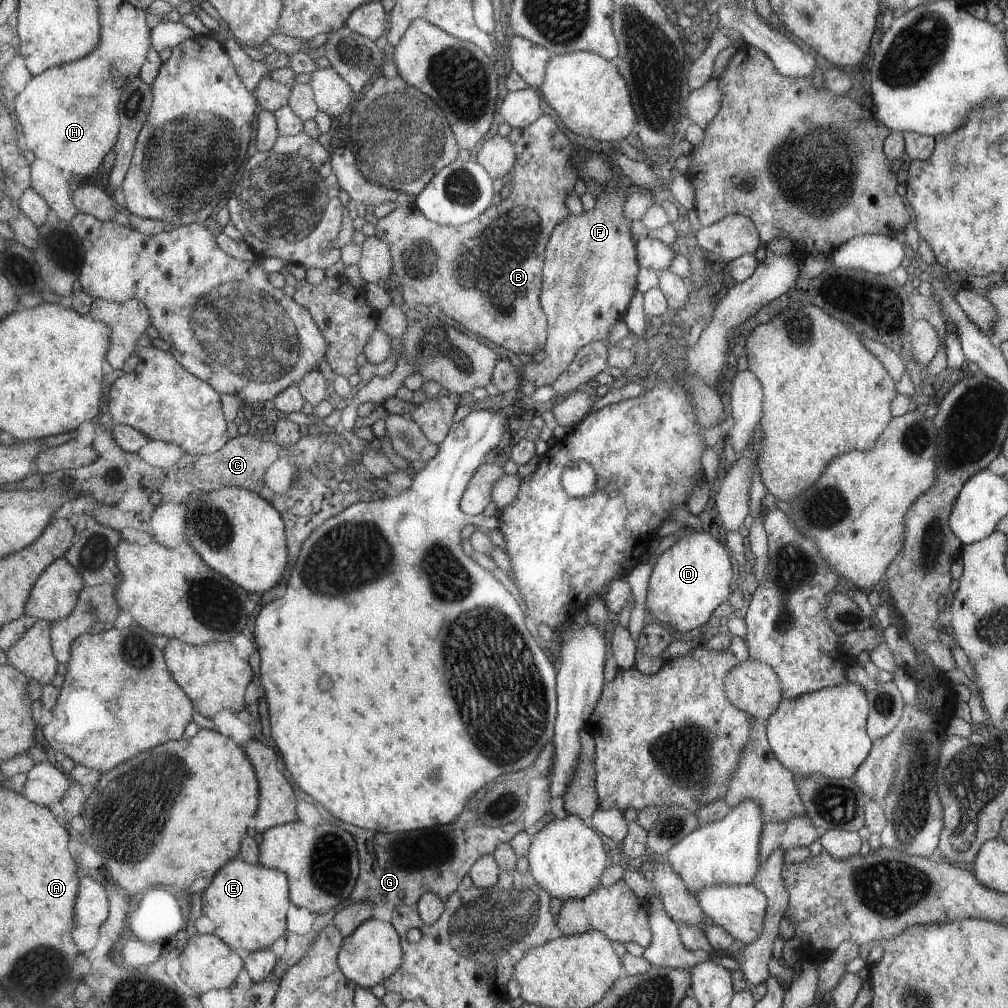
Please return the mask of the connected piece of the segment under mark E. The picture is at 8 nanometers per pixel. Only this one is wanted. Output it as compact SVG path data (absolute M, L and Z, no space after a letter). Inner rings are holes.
M233 858L225 863L201 893L202 914L207 915L215 925L213 935L220 937L232 950L247 952L272 948L272 944L286 932L286 910L291 904L288 879L284 872L250 865Z

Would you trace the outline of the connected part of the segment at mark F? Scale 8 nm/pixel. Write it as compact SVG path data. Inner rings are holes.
M604 188L597 194L591 212L582 211L579 216L567 214L556 224L544 251L542 268L541 308L548 316L548 340L545 343L544 357L541 362L528 363L519 370L525 380L533 382L536 388L551 385L572 361L576 350L585 343L603 341L607 346L607 330L616 320L621 320L628 302L636 292L636 276L639 265L636 263L636 245L629 235L630 220L624 217L624 200L630 191L627 188Z

